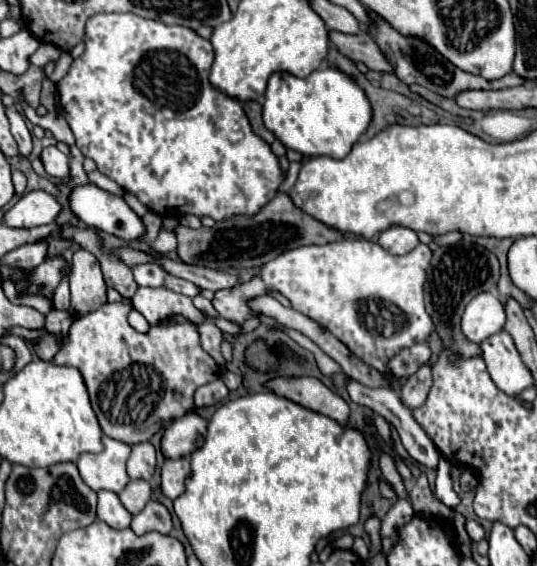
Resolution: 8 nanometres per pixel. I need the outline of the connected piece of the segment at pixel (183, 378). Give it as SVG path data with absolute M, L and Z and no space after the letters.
M123 300L75 318L51 364L75 366L81 372L105 436L139 444L147 442L161 426L187 414L193 408L195 390L217 380L219 366L201 348L197 324L167 318L141 334L127 322L129 310L131 300Z

